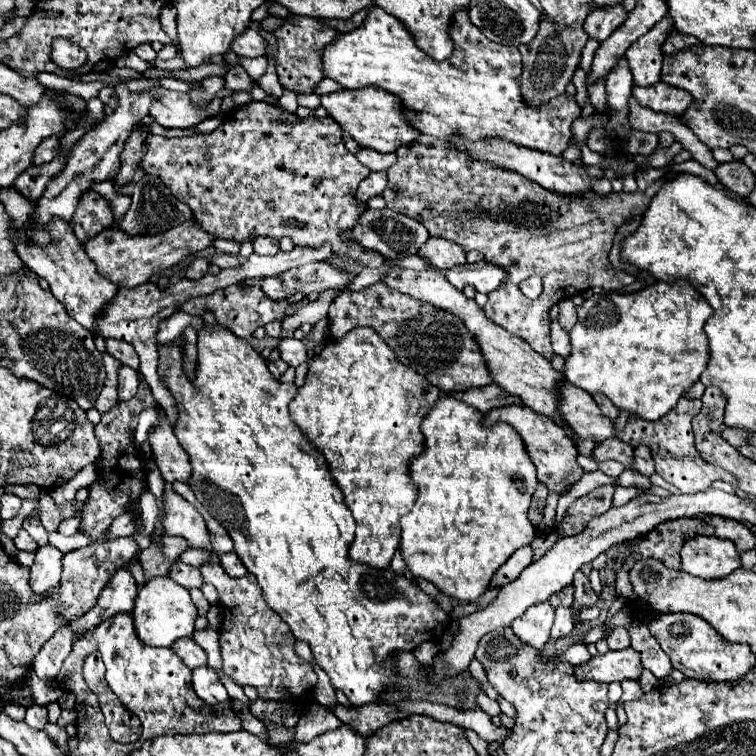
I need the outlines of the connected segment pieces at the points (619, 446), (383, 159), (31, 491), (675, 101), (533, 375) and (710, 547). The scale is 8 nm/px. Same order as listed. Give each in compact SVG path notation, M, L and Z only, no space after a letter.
M606 438L602 444L596 446L594 450L594 458L598 462L604 462L604 460L616 460L616 462L622 462L624 466L630 466L634 462L634 448L626 442L622 442L620 438Z
M360 150L356 158L370 170L388 170L396 162L396 154L376 154L376 150Z
M26 484L26 486L6 486L4 490L6 490L6 492L12 492L12 494L16 494L16 496L20 496L22 500L26 500L26 498L36 500L36 498L42 496L42 488L36 486L36 484Z
M656 82L648 88L634 86L632 96L640 106L646 106L656 112L668 112L668 114L682 114L686 106L692 102L692 96L686 90L680 90L676 86L668 86L666 82Z
M394 266L382 278L382 282L402 294L410 294L412 298L416 298L420 302L428 302L428 304L460 318L464 322L464 326L470 330L470 334L476 338L476 344L486 360L486 366L488 366L488 372L490 372L494 384L498 384L508 394L520 396L528 408L552 418L556 424L564 424L564 420L560 420L560 416L556 416L556 398L554 398L556 382L560 382L560 378L564 378L564 376L558 370L554 370L548 360L544 360L538 352L534 352L522 338L518 338L518 336L506 332L504 328L500 328L498 324L490 322L484 316L484 310L478 308L478 304L474 300L466 298L462 290L456 290L444 278L444 274L440 270L416 272L416 270L406 270L406 268Z
M694 536L684 542L682 570L700 578L722 578L740 568L740 556L732 542L716 536Z

